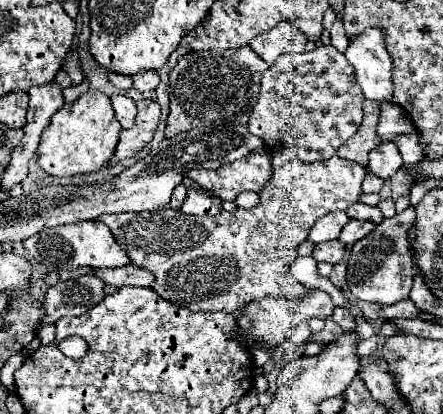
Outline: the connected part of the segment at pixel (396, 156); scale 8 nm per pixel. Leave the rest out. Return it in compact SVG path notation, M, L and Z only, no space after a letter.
M381 142L369 154L369 170L383 180L391 178L401 166L403 166L403 160L401 160L401 154L393 142Z

